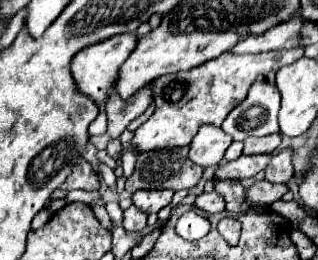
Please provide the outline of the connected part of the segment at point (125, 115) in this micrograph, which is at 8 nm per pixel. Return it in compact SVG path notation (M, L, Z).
M152 83L140 89L140 93L134 93L128 101L124 101L122 97L116 97L116 89L114 89L114 93L110 93L110 99L106 101L108 131L102 137L90 137L90 141L98 149L106 149L106 145L118 139L122 131L128 127L128 123L136 119L140 113L144 113L150 103L152 103Z

